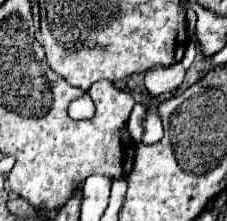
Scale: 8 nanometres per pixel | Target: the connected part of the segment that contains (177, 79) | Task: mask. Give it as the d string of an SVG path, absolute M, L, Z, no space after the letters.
M180 63L170 65L170 67L154 67L146 73L144 85L148 91L148 97L158 97L162 93L174 91L176 87L180 87L184 81L184 67Z

